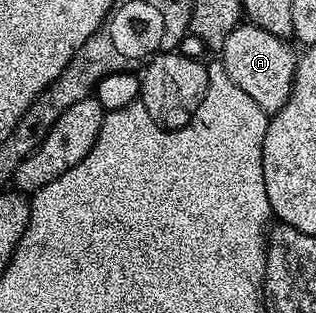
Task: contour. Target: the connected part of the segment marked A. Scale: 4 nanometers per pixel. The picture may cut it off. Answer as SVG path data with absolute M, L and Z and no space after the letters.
M246 21L228 33L220 48L221 67L228 77L232 77L232 81L236 81L236 85L240 85L240 89L244 89L244 93L248 93L248 97L252 97L252 101L256 101L256 105L260 105L267 116L275 115L286 104L294 84L294 70L298 68L299 56L296 51L294 55L290 45L287 40Z

